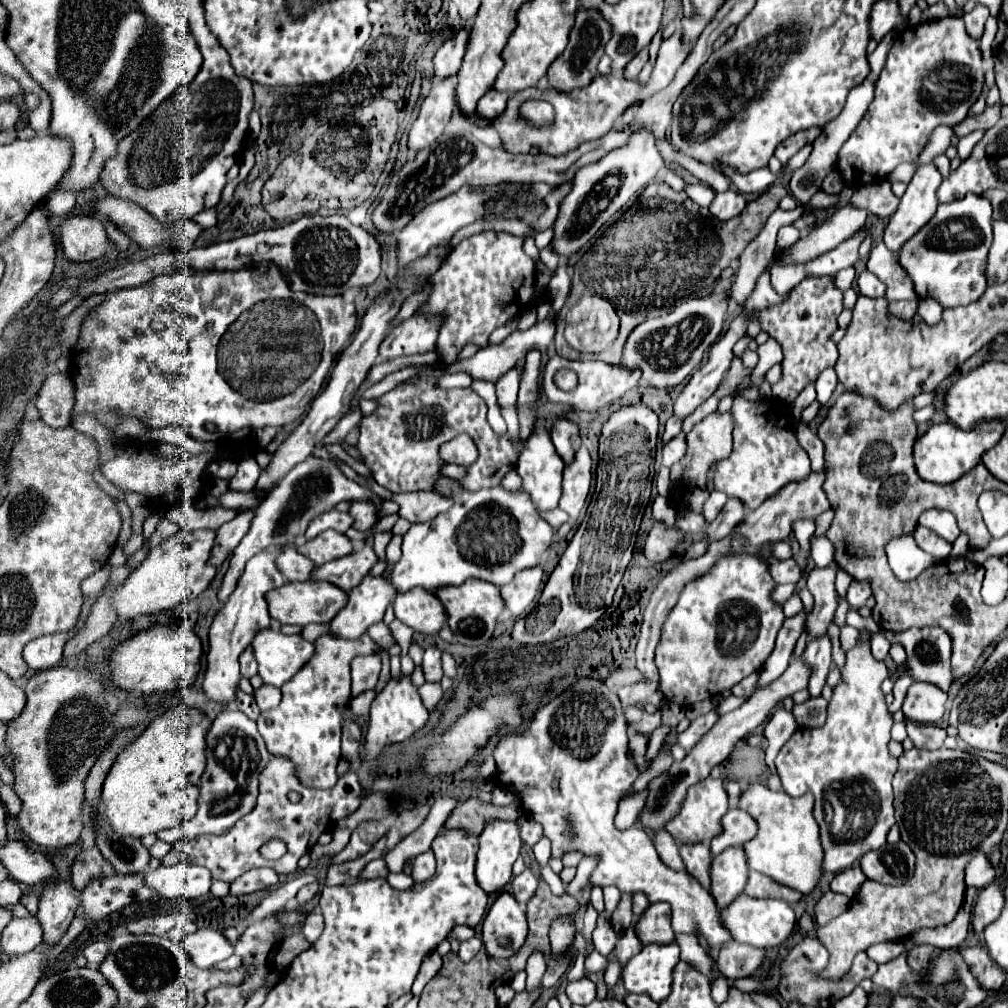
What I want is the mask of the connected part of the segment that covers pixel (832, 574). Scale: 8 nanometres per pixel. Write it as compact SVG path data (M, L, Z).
M835 561L825 568L813 567L807 575L807 587L815 597L813 611L805 619L805 629L809 637L821 637L827 633L833 613L837 609L836 573L839 569Z

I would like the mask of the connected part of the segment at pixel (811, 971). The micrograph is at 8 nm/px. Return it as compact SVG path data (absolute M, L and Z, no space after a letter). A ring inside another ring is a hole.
M803 937L803 941L799 941L781 961L779 961L779 983L777 983L777 991L785 1001L799 1001L803 1005L817 1005L817 1007L829 1007L831 1001L837 1001L845 995L849 995L863 979L869 979L875 975L877 971L877 963L871 961L867 957L867 953L857 953L853 959L853 967L851 971L845 975L845 979L841 981L825 981L819 979L819 971L827 967L829 961L829 953L827 949L819 943L817 937Z

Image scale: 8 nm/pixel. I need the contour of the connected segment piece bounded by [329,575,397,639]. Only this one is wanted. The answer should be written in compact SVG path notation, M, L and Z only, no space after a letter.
M365 577L363 583L359 583L357 587L353 587L349 591L349 601L347 607L343 607L343 611L339 611L339 615L335 615L335 619L331 619L329 623L329 633L341 639L359 639L369 625L379 623L383 619L383 613L387 609L387 605L393 601L397 591L391 591L391 583L383 577Z

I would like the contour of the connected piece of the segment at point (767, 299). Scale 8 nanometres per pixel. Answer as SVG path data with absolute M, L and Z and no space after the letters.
M771 265L767 268L767 271L761 274L759 281L757 281L757 287L753 291L753 295L747 299L747 303L743 305L743 313L745 317L749 317L753 311L761 311L765 307L771 307L771 305L779 305L783 303L787 297L789 297L789 292L786 295L777 295L777 291L773 291L770 282L770 268Z

